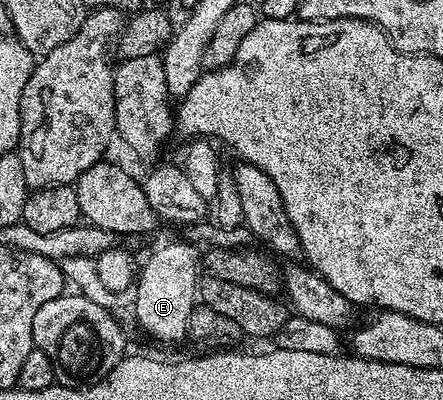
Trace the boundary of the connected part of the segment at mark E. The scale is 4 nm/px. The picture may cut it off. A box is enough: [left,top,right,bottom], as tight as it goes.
[134,240,203,342]

